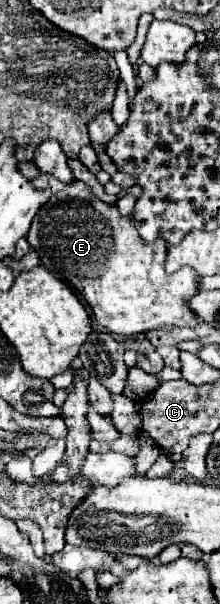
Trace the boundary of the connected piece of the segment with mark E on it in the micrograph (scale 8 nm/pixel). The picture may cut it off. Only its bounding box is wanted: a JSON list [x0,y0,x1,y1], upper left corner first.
[26,173,198,335]

